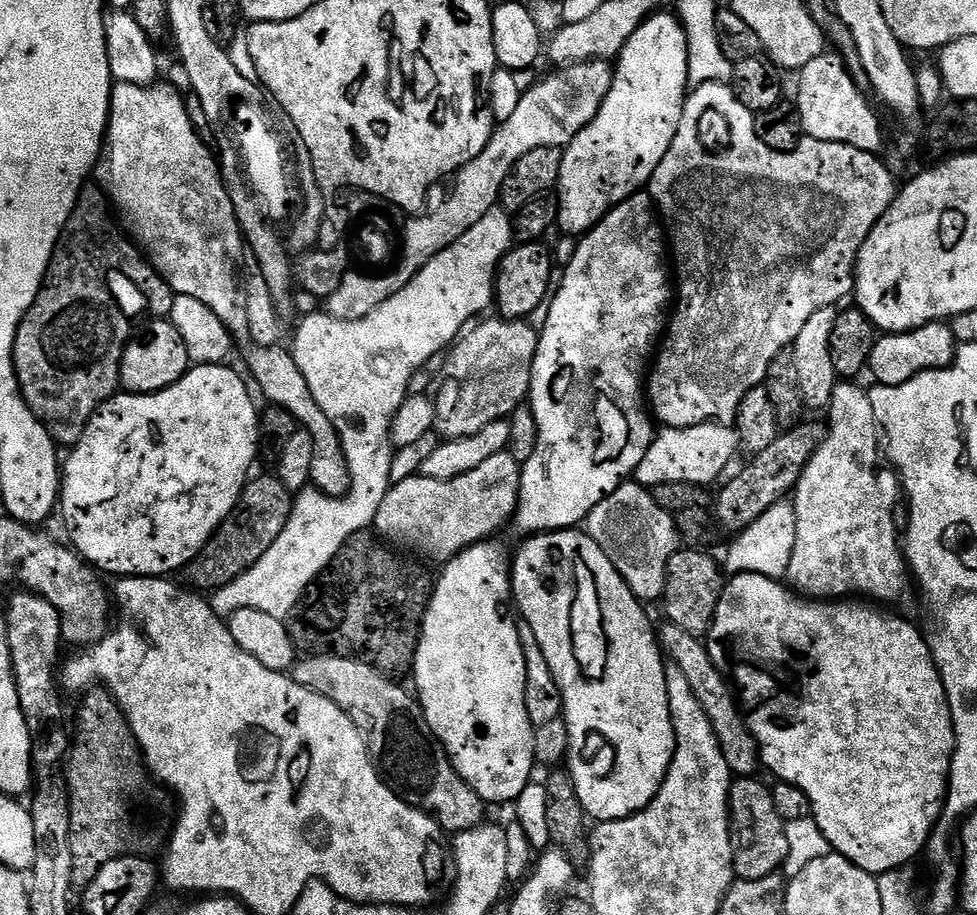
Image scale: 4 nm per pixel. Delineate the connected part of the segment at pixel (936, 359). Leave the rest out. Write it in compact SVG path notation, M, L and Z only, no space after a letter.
M937 322L912 328L908 332L884 334L877 339L868 359L868 368L874 379L884 388L896 388L931 368L947 368L956 358L958 341L951 323Z

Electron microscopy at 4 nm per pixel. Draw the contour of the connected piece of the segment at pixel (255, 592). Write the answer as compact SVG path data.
M307 488L299 493L293 501L291 514L288 516L287 524L283 528L282 534L266 550L262 558L257 560L254 566L244 572L226 587L216 589L210 598L211 608L216 612L217 617L227 618L238 609L258 610L271 617L283 621L292 614L299 605L301 598L307 591L307 587L315 581L319 575L322 555L331 555L341 543L347 541L359 531L368 520L366 515L356 514L356 504L350 497L328 496L317 488Z

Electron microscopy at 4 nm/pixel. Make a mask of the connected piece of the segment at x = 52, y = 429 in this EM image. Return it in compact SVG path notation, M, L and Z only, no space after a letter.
M85 183L81 188L76 208L68 220L67 231L72 232L72 237L56 245L50 271L14 337L14 367L24 400L60 446L75 446L84 436L92 415L121 391L120 363L124 347L134 335L132 320L138 319L148 304L152 308L167 309L174 299L172 287L156 273L145 253L123 231L116 229L105 189L103 192L92 183Z

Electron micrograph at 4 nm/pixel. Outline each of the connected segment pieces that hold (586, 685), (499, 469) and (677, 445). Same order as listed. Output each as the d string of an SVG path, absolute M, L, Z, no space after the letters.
M557 530L555 532L541 532L533 535L524 544L524 549L516 556L516 568L510 572L510 592L517 596L516 604L524 611L523 623L529 624L540 644L544 647L545 658L549 662L554 687L560 692L563 704L562 719L568 727L568 747L575 754L569 755L566 760L567 775L576 788L576 800L584 809L585 817L589 821L601 822L607 820L620 820L641 812L651 804L652 799L660 792L664 779L668 776L668 767L672 764L672 755L676 753L676 724L672 705L668 703L669 685L664 685L664 660L661 645L658 643L657 633L652 632L652 624L644 613L645 605L632 592L622 574L616 568L609 567L608 576L596 565L596 555L601 555L602 545L597 538L588 536L584 530Z
M505 450L491 455L481 466L466 474L458 475L448 480L430 479L419 474L402 479L391 485L383 496L374 514L374 524L380 533L386 537L400 542L422 555L438 561L438 564L447 563L458 553L476 543L489 539L508 518L515 513L516 504L519 500L520 474L522 468L520 462L512 455L511 451Z
M705 422L693 428L664 428L643 453L636 468L635 479L644 486L657 484L708 483L728 464L728 459L738 452L738 436L735 431L723 428L720 422Z

